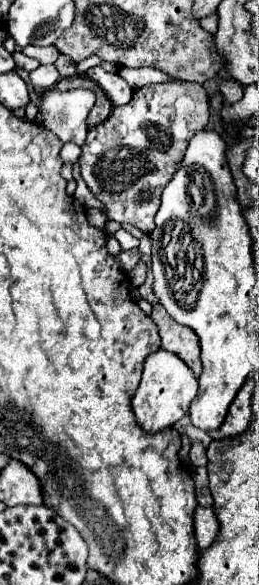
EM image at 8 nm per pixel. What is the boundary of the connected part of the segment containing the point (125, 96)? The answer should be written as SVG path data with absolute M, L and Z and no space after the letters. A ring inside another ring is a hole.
M93 67L85 73L91 81L95 81L105 95L109 97L109 101L113 105L125 105L127 101L131 101L133 89L129 87L129 83L125 79L121 79L117 73L109 73L103 67Z

